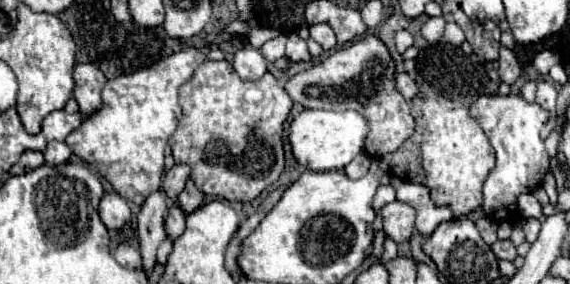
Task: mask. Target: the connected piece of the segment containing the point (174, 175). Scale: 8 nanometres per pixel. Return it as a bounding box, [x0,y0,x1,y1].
[162,165,190,199]

